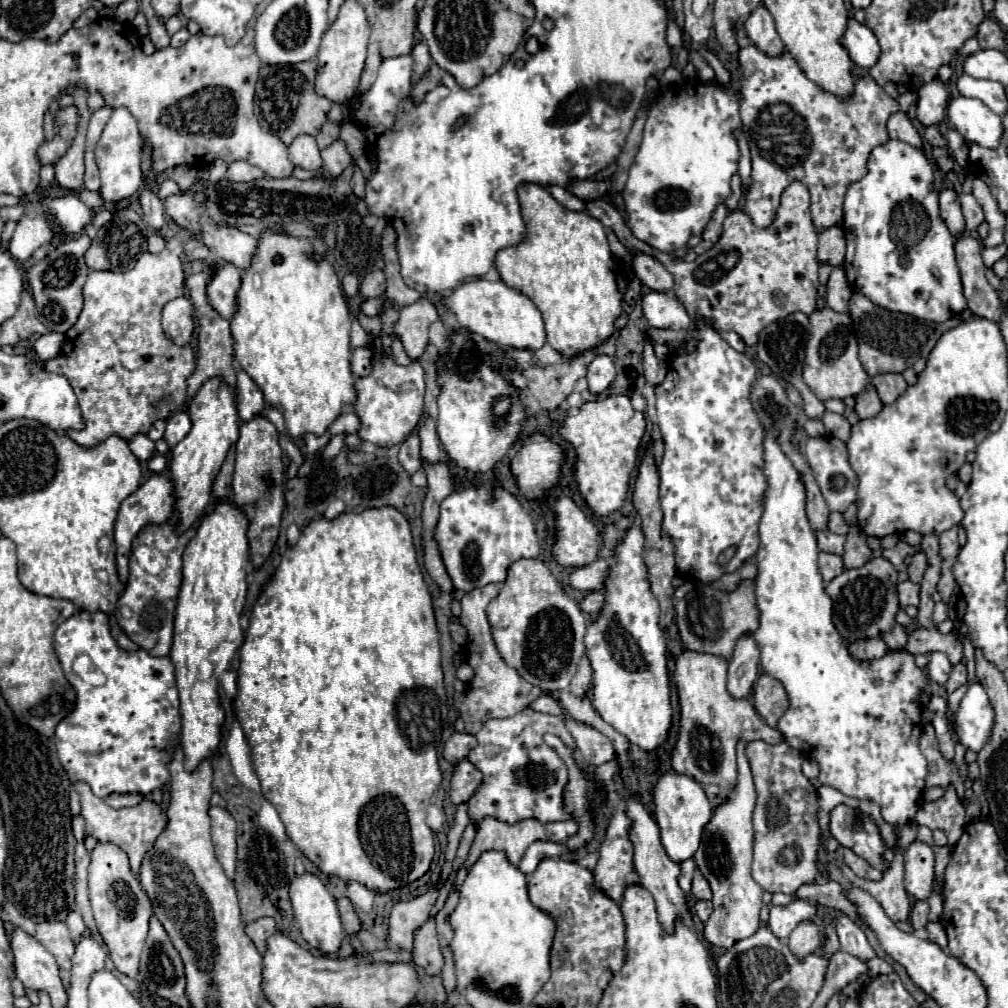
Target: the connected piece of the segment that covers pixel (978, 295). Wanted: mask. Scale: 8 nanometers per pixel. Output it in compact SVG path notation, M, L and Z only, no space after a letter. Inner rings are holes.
M960 234L956 236L956 260L958 268L962 274L962 286L964 286L964 296L968 300L968 308L974 316L1000 322L1004 314L1004 300L1002 296L988 284L984 272L986 266L982 264L980 256L980 242L972 238L970 234Z

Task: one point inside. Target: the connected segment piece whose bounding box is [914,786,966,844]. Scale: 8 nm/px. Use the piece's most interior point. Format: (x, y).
(947, 813)

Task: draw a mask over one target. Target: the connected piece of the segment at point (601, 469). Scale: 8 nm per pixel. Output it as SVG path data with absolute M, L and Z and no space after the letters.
M606 396L586 402L560 424L560 436L576 450L574 480L578 492L596 516L606 516L624 504L644 428L644 414L632 408L628 396Z

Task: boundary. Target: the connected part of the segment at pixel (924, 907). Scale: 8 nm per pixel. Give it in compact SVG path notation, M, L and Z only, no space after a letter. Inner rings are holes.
M916 902L910 912L910 924L914 930L922 930L928 922L928 902Z

